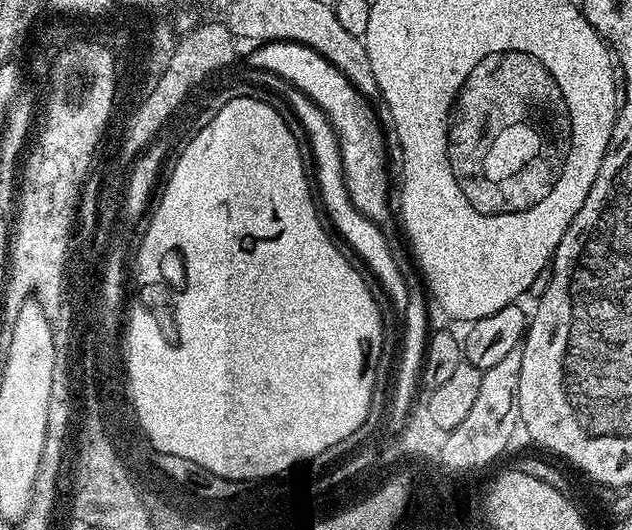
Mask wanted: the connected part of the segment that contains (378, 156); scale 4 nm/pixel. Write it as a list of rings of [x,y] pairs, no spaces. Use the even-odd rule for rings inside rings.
[[[268,42],[252,51],[248,57],[250,57],[249,62],[253,68],[266,70],[276,74],[278,78],[287,80],[295,88],[299,88],[299,92],[306,94],[323,111],[326,120],[329,121],[335,132],[337,143],[341,145],[341,171],[345,173],[345,187],[349,193],[351,204],[355,204],[355,208],[360,214],[367,216],[367,220],[371,220],[379,227],[384,227],[385,221],[389,218],[389,170],[385,167],[385,162],[387,163],[385,135],[381,123],[377,121],[374,103],[364,98],[353,87],[351,80],[347,80],[347,76],[343,76],[343,72],[339,72],[339,68],[335,68],[335,64],[331,64],[310,46],[304,46],[298,42]]]

